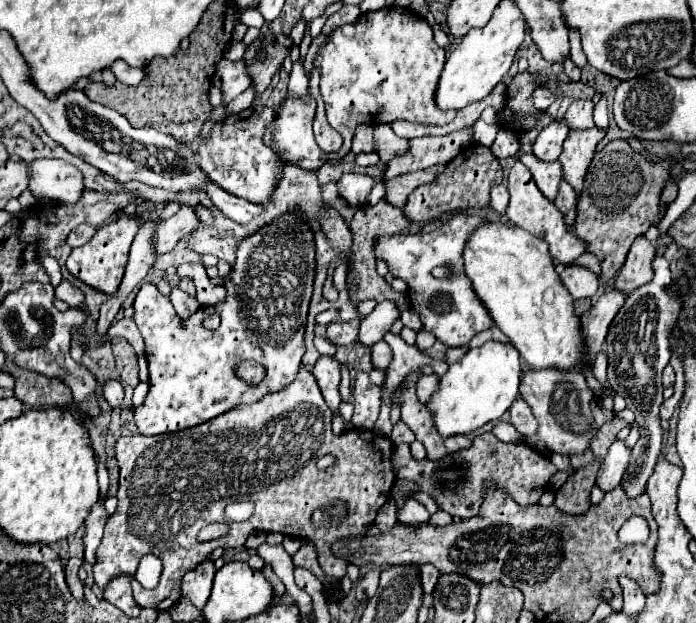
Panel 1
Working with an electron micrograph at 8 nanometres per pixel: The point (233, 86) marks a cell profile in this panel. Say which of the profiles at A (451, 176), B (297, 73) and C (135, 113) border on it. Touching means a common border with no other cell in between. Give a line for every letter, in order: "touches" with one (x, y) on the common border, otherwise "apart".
A: apart
B: apart
C: touches (216, 66)

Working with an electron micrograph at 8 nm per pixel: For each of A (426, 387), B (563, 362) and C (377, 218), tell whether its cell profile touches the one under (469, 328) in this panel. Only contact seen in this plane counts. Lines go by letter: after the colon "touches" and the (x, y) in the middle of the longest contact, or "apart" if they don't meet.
A: apart
B: touches (468, 278)
C: touches (382, 236)

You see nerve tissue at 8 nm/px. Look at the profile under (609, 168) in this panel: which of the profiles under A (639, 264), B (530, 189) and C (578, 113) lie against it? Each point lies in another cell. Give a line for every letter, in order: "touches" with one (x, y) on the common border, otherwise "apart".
A: touches (627, 255)
B: touches (580, 239)
C: apart

